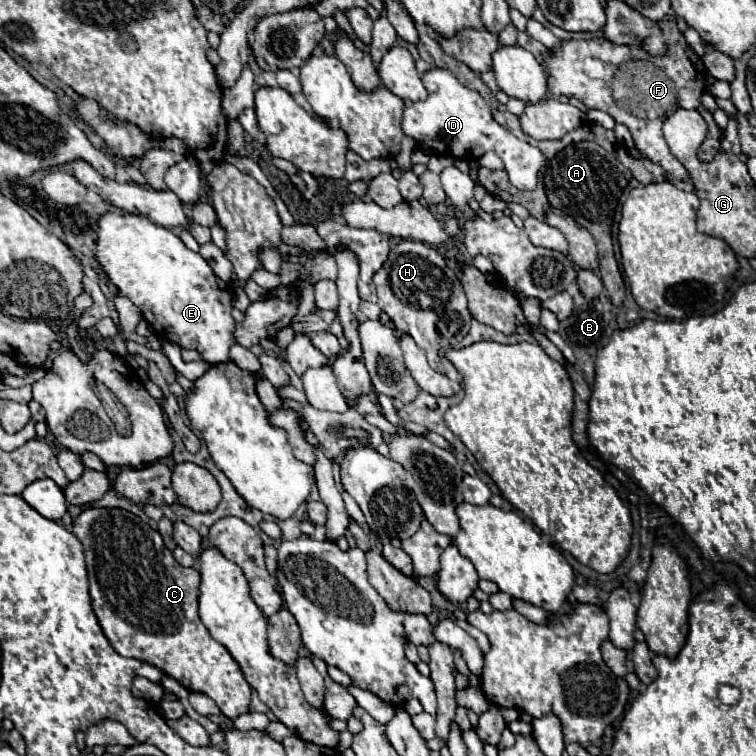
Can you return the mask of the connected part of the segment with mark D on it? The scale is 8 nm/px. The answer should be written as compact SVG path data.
M430 69L422 73L422 83L428 89L428 97L424 101L410 103L404 111L402 129L410 135L416 145L432 155L448 155L464 161L476 161L482 153L494 151L502 161L510 179L514 179L514 187L532 191L538 183L538 173L546 161L544 153L532 145L516 139L508 129L500 127L494 117L490 105L480 97L480 93L466 89L448 69Z

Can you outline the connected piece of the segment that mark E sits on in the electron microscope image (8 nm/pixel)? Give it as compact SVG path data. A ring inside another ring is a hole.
M106 213L98 223L98 241L96 257L108 279L118 287L120 295L128 297L144 315L144 319L154 327L154 333L160 339L168 339L180 347L196 349L202 359L210 365L222 363L228 359L228 351L234 345L234 317L232 317L232 299L234 291L228 283L214 275L210 265L194 251L190 251L178 235L170 229L160 227L140 215L116 215Z

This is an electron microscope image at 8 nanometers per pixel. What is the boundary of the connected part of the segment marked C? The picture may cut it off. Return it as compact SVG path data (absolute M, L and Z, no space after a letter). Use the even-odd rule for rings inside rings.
M98 507L84 509L74 519L72 533L84 545L92 607L112 647L124 657L134 657L162 669L166 675L180 681L186 689L208 695L210 699L216 701L218 709L230 719L248 713L252 697L250 683L244 679L242 669L228 653L228 649L220 645L216 639L212 639L212 635L200 621L198 615L200 573L194 567L188 569L182 567L172 557L172 553L164 549L160 533L126 509L98 509Z

